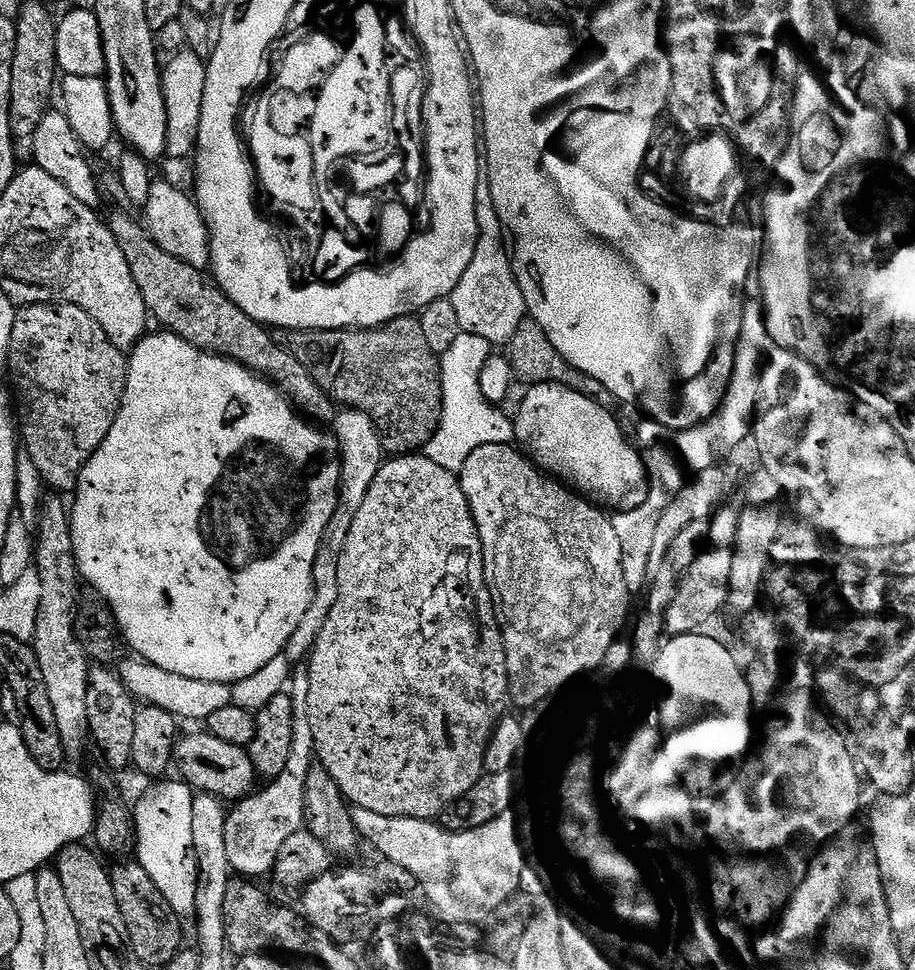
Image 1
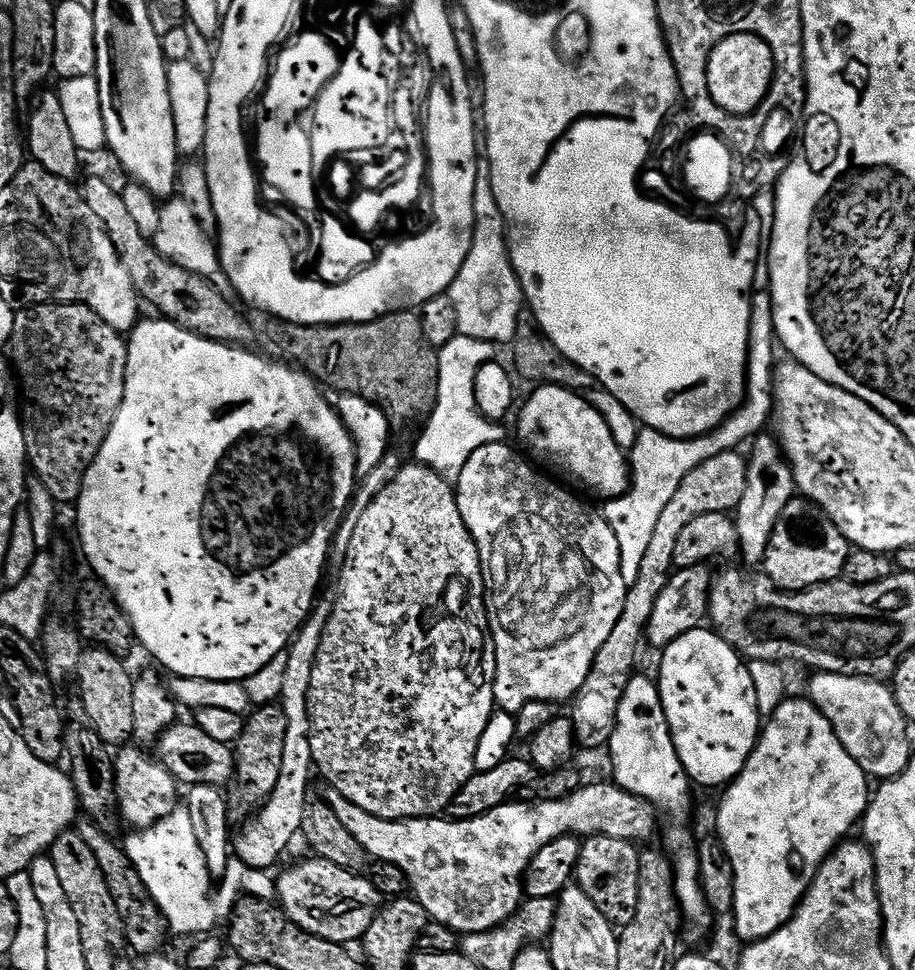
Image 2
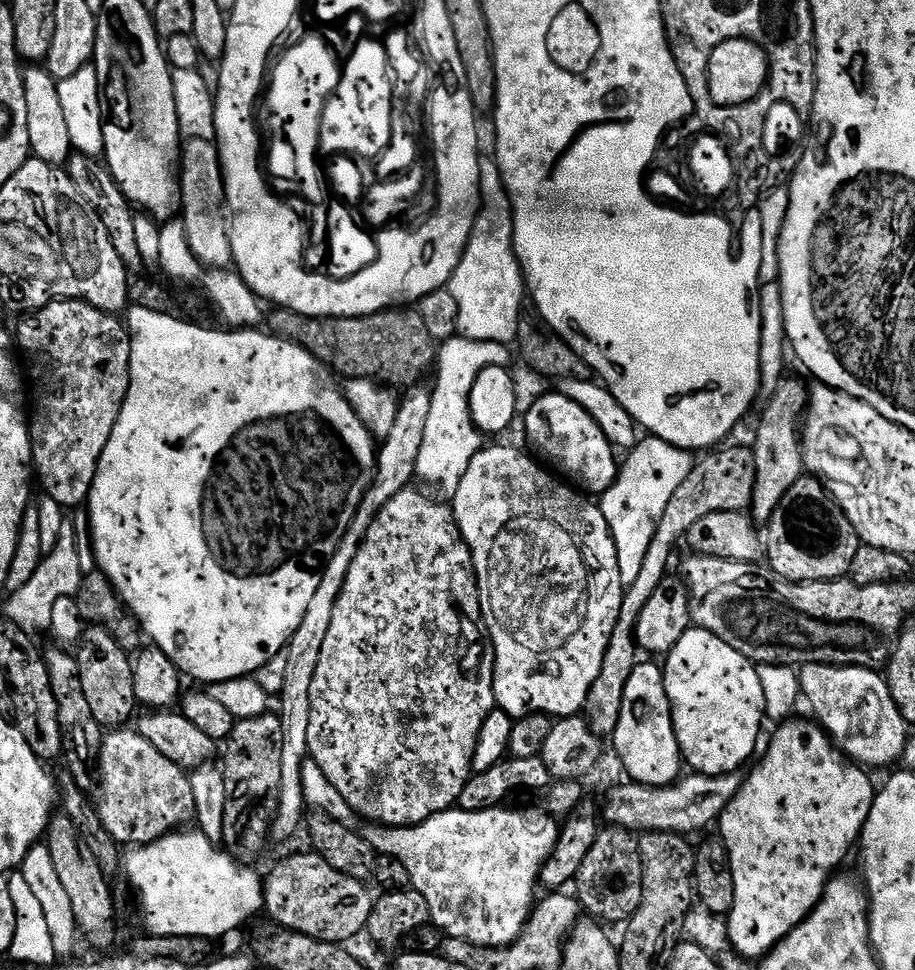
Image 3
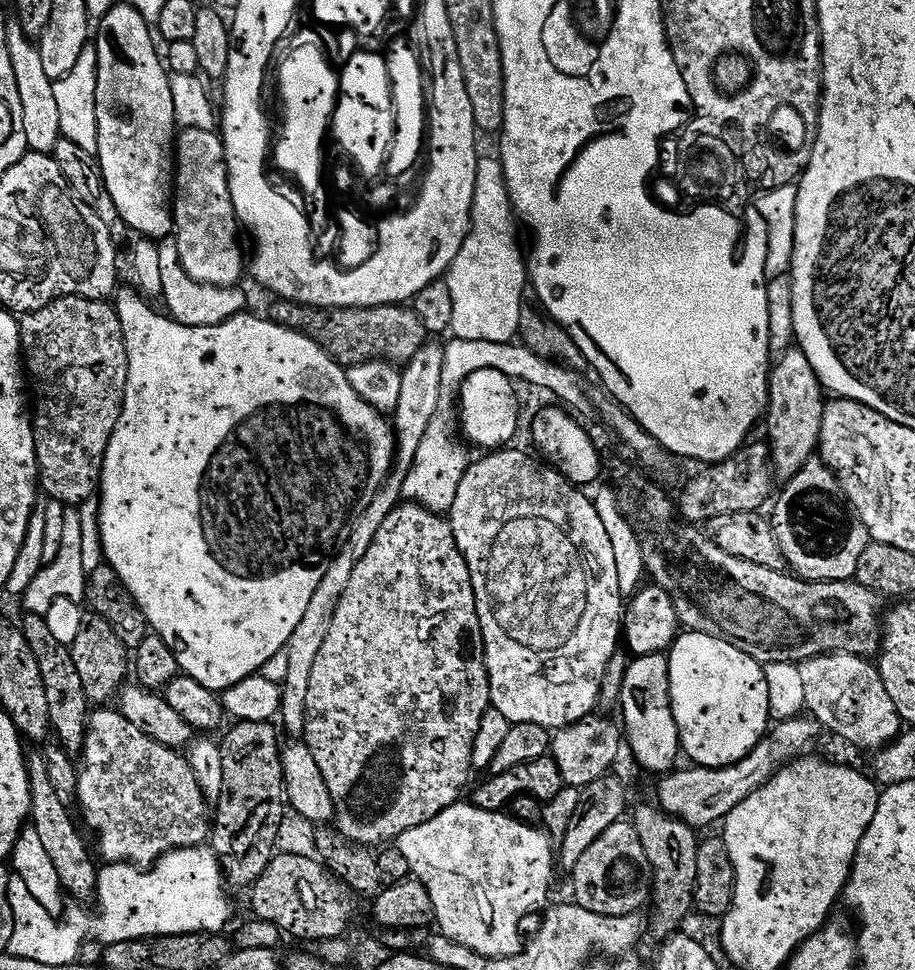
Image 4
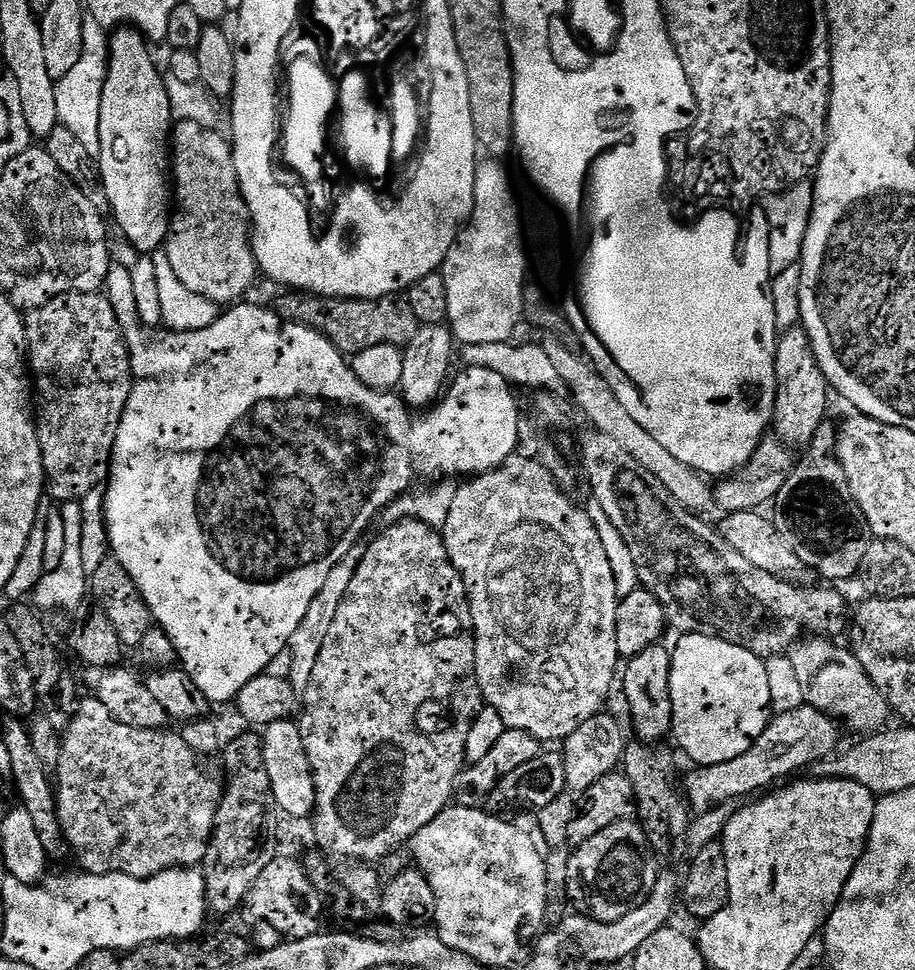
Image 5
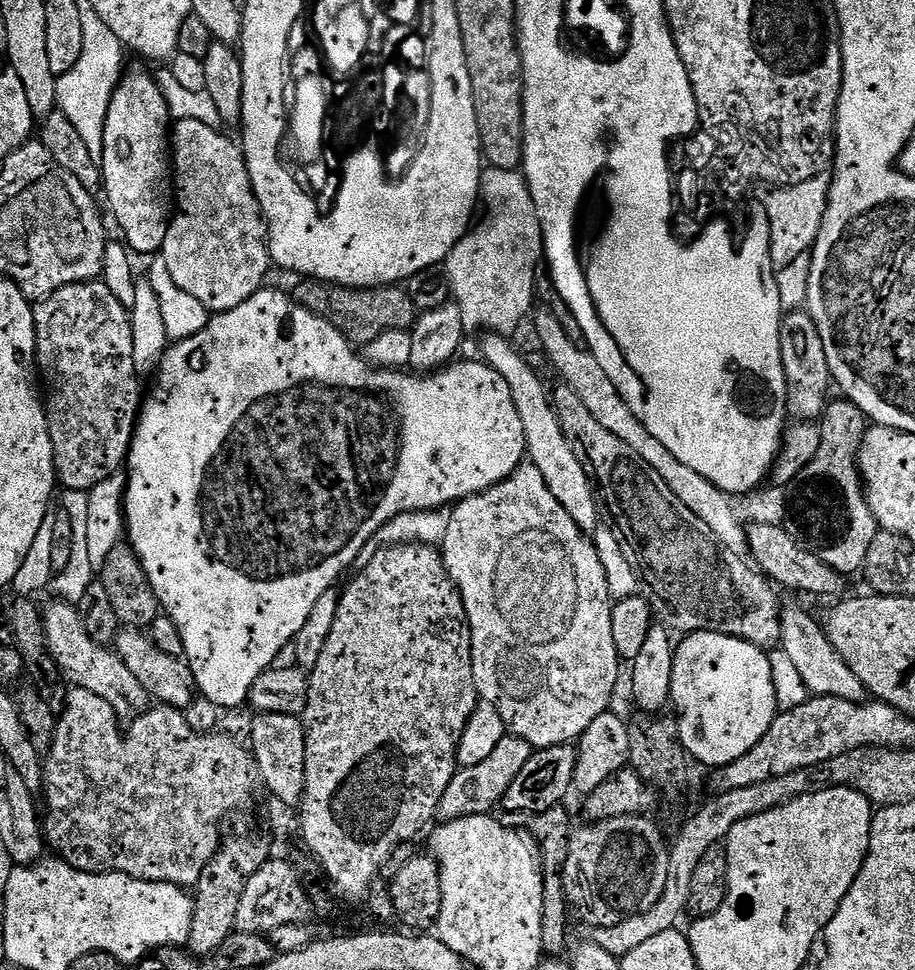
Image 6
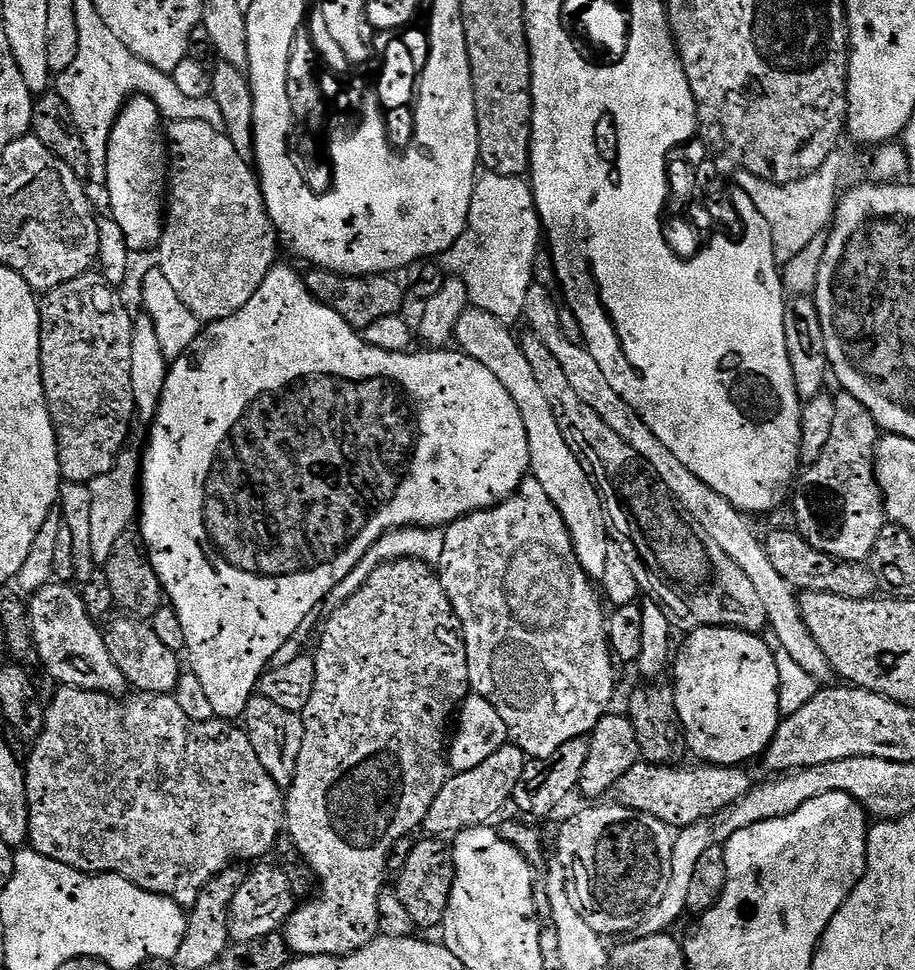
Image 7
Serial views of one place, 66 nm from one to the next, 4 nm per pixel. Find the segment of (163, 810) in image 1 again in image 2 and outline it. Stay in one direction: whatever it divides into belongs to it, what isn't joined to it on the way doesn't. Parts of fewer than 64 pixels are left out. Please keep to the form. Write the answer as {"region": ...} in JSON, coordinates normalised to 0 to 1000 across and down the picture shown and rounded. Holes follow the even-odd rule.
{"region":[[[201,831],[193,832],[181,843],[164,854],[150,857],[138,869],[142,889],[155,901],[155,909],[164,918],[177,938],[185,958],[197,965],[217,966],[227,963],[240,948],[240,932],[232,925],[233,903],[226,896],[225,884],[212,860],[208,839]]]}

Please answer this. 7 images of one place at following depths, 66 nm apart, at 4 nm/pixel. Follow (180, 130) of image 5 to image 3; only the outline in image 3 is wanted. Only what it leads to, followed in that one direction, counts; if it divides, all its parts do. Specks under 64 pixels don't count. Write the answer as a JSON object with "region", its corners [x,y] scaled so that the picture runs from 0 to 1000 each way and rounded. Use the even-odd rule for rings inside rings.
{"region":[[[201,144],[197,154],[195,180],[197,219],[208,258],[221,273],[248,277],[254,272],[254,251],[249,244],[251,227],[247,222],[239,153],[231,144]]]}

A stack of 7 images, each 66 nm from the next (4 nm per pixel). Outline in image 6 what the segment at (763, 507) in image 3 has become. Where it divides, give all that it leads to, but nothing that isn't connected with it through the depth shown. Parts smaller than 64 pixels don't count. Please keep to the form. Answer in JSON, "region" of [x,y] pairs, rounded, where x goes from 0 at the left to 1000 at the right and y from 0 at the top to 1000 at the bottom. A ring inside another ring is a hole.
{"region":[[[881,320],[873,322],[857,322],[852,332],[852,356],[855,357],[855,381],[859,381],[859,406],[861,407],[861,428],[874,435],[892,435],[901,428],[902,421],[907,415],[907,407],[905,408],[905,399],[910,399],[909,382],[907,381],[907,373],[903,373],[903,360],[898,357],[898,348],[894,345],[894,338],[890,336],[890,328],[885,328],[885,324]]]}

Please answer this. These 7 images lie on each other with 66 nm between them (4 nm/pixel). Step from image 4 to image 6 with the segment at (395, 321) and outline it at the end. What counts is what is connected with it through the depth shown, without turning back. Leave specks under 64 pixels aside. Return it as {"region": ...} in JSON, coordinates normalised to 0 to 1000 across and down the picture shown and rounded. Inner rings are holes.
{"region":[[[332,287],[317,304],[329,318],[338,318],[353,330],[360,330],[386,357],[409,353],[413,344],[436,338],[449,339],[457,327],[457,320],[445,300],[437,295],[417,297],[379,297],[373,293],[358,293],[355,289]]]}

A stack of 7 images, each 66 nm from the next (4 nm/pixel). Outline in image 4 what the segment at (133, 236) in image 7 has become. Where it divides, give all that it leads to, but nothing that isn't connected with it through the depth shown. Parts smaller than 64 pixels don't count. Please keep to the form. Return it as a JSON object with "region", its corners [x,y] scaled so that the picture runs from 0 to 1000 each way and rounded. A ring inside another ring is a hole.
{"region":[[[129,2],[116,15],[108,18],[107,25],[109,25],[109,30],[106,33],[104,30],[103,44],[105,46],[105,55],[107,56],[107,93],[105,94],[107,155],[105,161],[109,166],[109,178],[114,181],[114,191],[120,200],[120,204],[125,204],[125,212],[129,216],[129,221],[136,226],[137,236],[144,238],[145,235],[149,238],[148,242],[150,244],[161,244],[169,249],[183,247],[190,239],[190,149],[195,139],[186,75],[177,61],[176,55],[174,53],[170,55],[172,42],[168,40],[168,33],[164,28],[164,22],[153,14],[146,6],[140,5],[137,2]]]}

